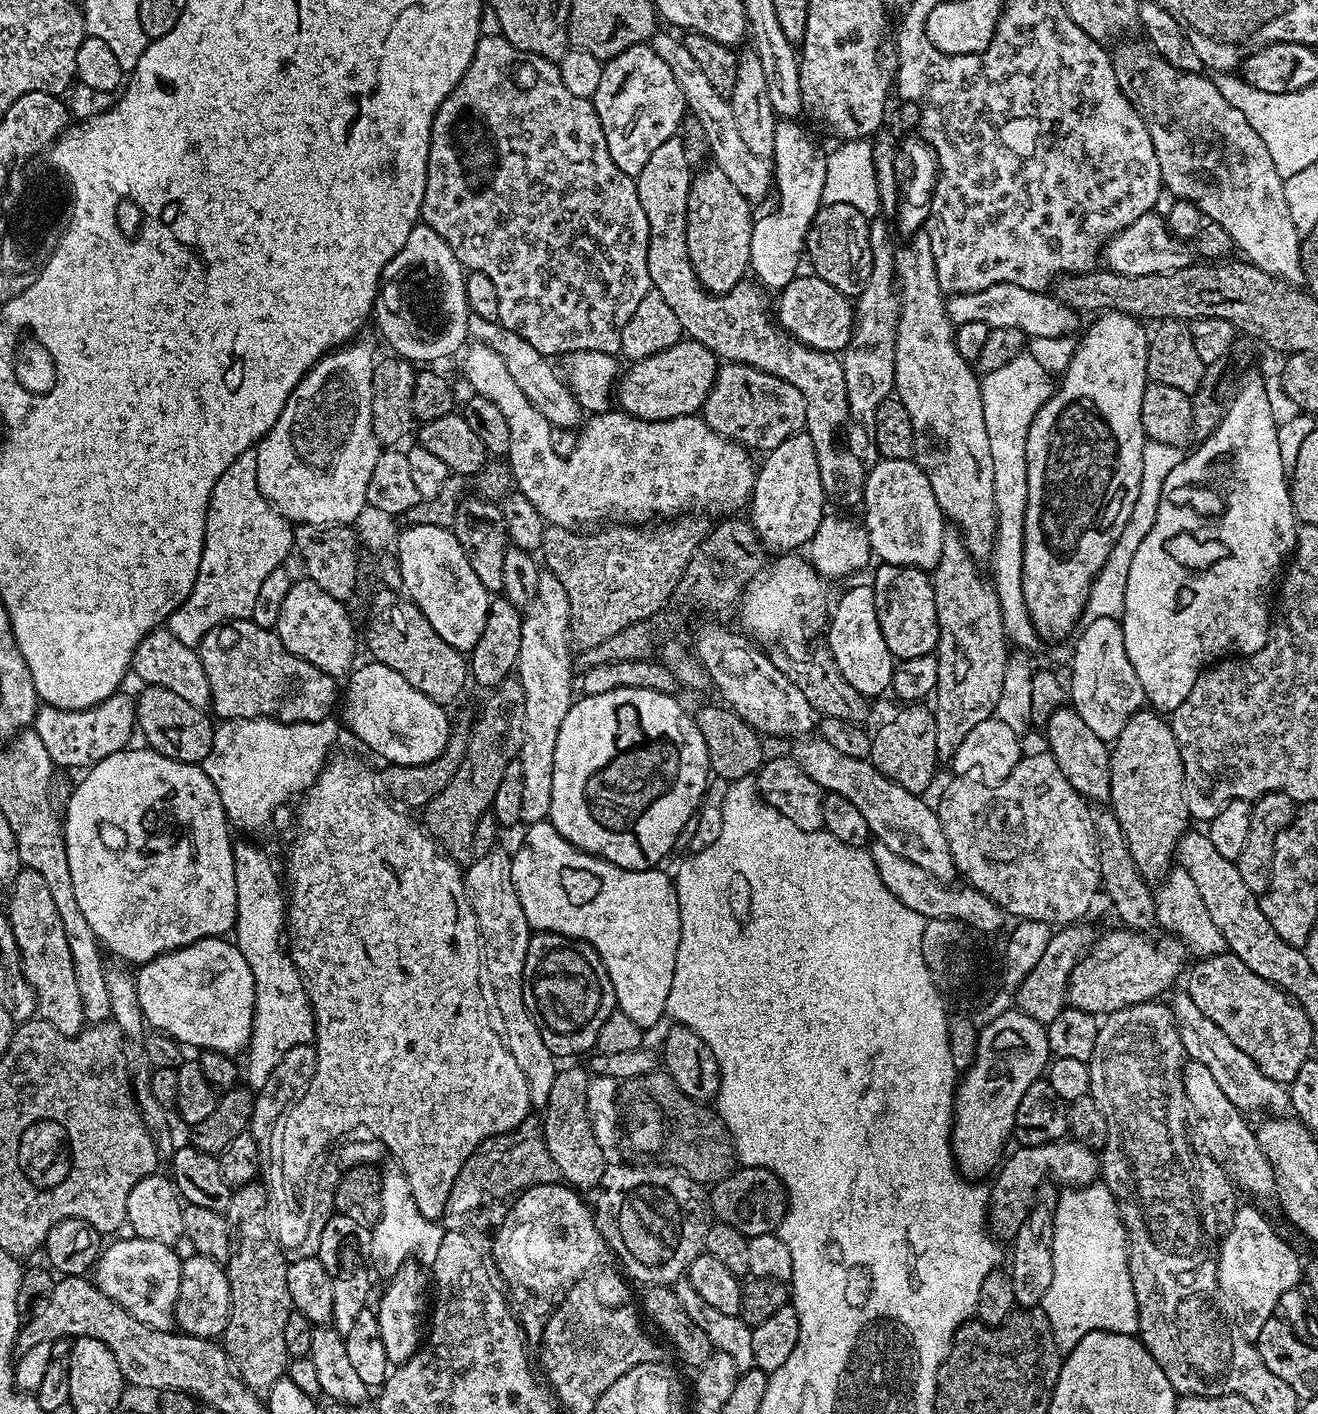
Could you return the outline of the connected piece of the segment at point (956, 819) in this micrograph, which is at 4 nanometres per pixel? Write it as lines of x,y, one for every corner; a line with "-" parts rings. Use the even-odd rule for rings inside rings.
1041,750
1041,752
1034,753
1033,756
1028,756
1028,754
1021,755
1020,761
1014,766
1009,776
998,785
986,785
981,782
975,782
975,784
962,784
966,782
956,783
960,784
950,785
941,794
938,815
940,817
943,838
947,844
947,855
950,857
951,862
953,860
956,863
957,870
964,875
961,877
971,878
970,883
972,887
988,895
998,907
1004,909
1009,917
1016,916
1015,918
1019,918
1020,920
1037,920
1049,926
1055,926
1055,924
1068,924
1067,926
1072,926
1080,922
1080,919
1087,914
1088,907
1095,902
1096,891
1099,893
1102,888
1096,834
1092,828
1093,809
1090,807
1089,801
1085,797
1080,796
1078,790
1074,790
1074,786
1070,785
1068,780
1064,778
1061,770
1056,765
1055,758
1052,757
1052,753
1047,750
-
1046,824
1050,828
1052,842
1054,842
1054,836
1058,836
1056,832
1062,834
1062,852
1068,854
1068,862
1076,864
1076,870
1080,870
1078,864
1084,866
1082,872
1054,872
1054,856
1046,856
1046,852
1048,852
1048,846
1046,846
1048,844
1048,840
1046,840

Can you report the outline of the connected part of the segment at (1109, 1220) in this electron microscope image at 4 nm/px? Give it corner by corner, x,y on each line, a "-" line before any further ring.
1095,1182
1085,1187
1083,1191
1072,1190
1064,1200
1064,1208
1055,1209
1055,1235
1054,1235
1054,1280
1052,1282
1050,1295
1047,1297
1046,1311
1048,1321
1052,1323
1052,1332
1058,1337
1061,1349
1073,1348
1078,1341
1091,1332
1121,1332
1127,1336
1139,1333
1140,1331
1140,1307
1136,1305
1136,1295
1132,1285
1132,1270
1128,1266
1129,1240
1126,1231
1125,1221
1120,1215
1120,1205
1116,1203
1116,1195
1103,1183

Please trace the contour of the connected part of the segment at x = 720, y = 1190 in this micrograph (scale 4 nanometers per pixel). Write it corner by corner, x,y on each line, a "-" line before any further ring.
741,1167
710,1192
710,1208
716,1211
715,1219
736,1228
745,1237
775,1233
788,1213
789,1203
788,1189
784,1187
783,1180
765,1168

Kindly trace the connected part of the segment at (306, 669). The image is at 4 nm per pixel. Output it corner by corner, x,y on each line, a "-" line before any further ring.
245,619
229,620
207,630
198,645
198,653
209,679
211,711
216,711
220,718
254,720
260,717
282,720
285,724
317,724
333,715
338,704
337,677
290,654
273,629

